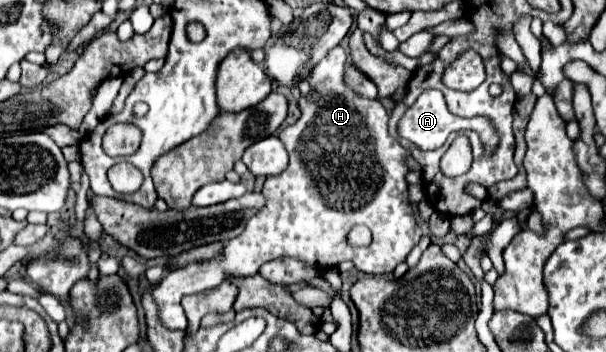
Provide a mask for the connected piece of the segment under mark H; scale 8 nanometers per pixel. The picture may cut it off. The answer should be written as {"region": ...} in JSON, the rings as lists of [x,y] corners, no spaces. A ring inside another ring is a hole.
{"region":[[[336,45],[310,71],[308,81],[312,89],[308,95],[302,95],[298,99],[302,117],[294,125],[278,133],[280,141],[288,149],[290,165],[280,175],[266,177],[266,183],[262,189],[262,195],[266,197],[266,207],[260,209],[246,223],[244,233],[224,243],[220,257],[212,261],[204,261],[204,263],[192,263],[184,269],[172,271],[162,279],[160,287],[154,289],[154,299],[160,307],[160,319],[166,327],[182,329],[182,331],[186,329],[188,319],[180,305],[180,299],[184,295],[218,287],[222,279],[228,279],[228,277],[256,275],[258,269],[272,259],[298,257],[306,261],[308,265],[314,265],[316,269],[336,267],[338,263],[348,259],[362,273],[384,275],[384,273],[392,273],[398,263],[406,261],[412,247],[420,241],[422,229],[416,223],[416,211],[410,203],[408,181],[406,181],[406,175],[410,171],[406,165],[406,161],[410,159],[410,151],[390,137],[388,133],[390,113],[384,109],[384,105],[380,101],[358,95],[352,87],[346,85],[346,79],[344,79],[346,65],[348,65],[348,55],[340,45]],[[358,223],[368,225],[372,231],[372,243],[368,247],[350,247],[346,243],[348,231]]]}

